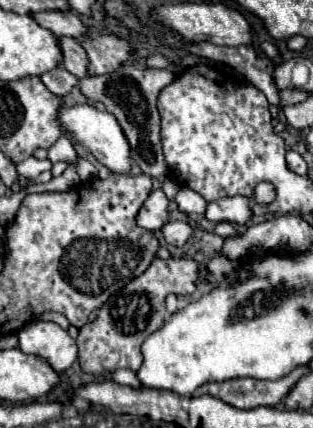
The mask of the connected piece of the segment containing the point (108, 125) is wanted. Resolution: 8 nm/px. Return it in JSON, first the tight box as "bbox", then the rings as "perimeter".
{"bbox":[57,105,131,173],"perimeter":[[[61,105],[59,113],[57,113],[57,121],[61,125],[61,129],[65,133],[69,133],[75,141],[79,141],[81,145],[85,145],[89,149],[89,153],[103,163],[109,171],[113,173],[129,173],[131,169],[131,151],[127,147],[127,139],[117,123],[117,119],[107,113],[107,111],[97,111],[93,105]]]}

